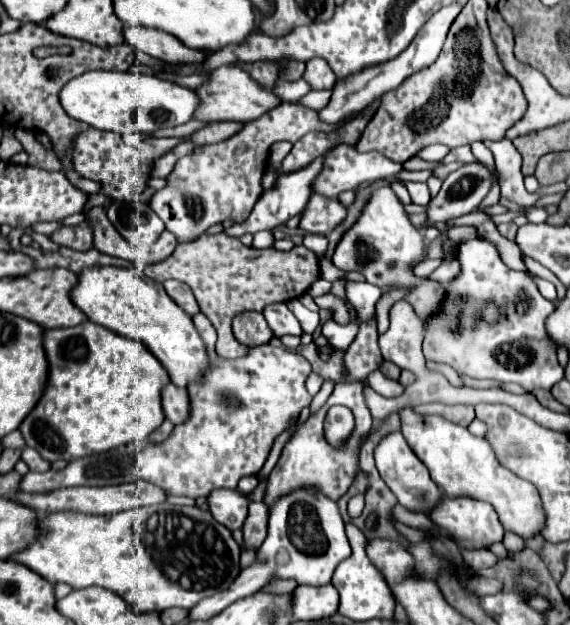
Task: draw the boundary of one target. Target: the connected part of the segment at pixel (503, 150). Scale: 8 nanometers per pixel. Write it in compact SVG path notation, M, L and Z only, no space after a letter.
M503 138L501 142L485 142L485 146L493 152L495 166L501 176L501 196L509 198L521 206L533 206L539 196L533 196L523 186L523 174L521 174L521 154L513 146L511 140Z

